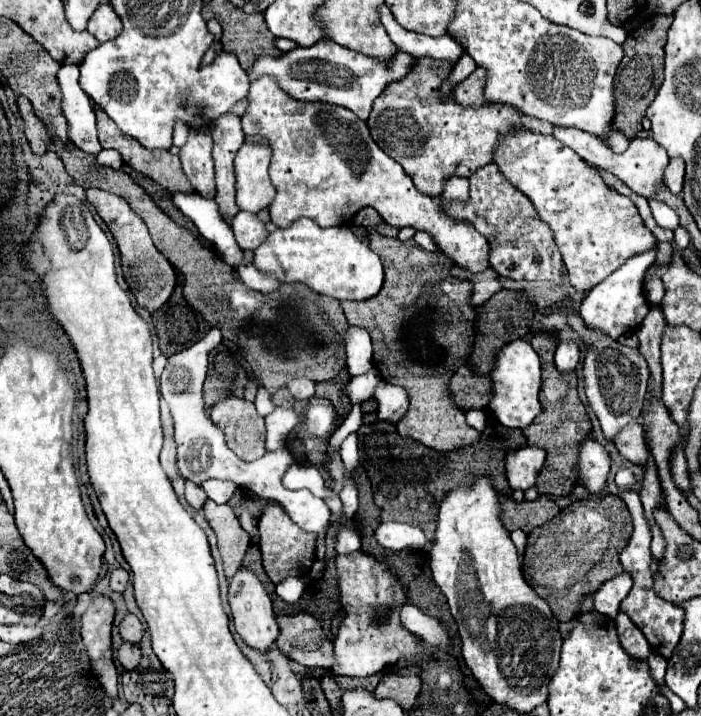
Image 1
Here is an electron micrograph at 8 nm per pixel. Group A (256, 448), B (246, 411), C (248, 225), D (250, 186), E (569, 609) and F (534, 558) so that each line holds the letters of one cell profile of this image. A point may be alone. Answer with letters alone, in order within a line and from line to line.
A B
C
D
E F

